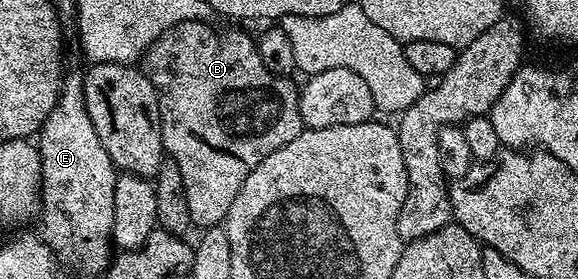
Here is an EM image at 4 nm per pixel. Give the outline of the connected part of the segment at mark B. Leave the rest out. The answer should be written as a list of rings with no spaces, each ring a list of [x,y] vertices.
[[[210,21],[177,24],[166,30],[143,53],[141,59],[141,69],[147,81],[153,83],[159,92],[159,119],[161,120],[163,149],[166,157],[175,162],[177,168],[181,168],[181,180],[185,180],[185,200],[189,200],[189,216],[192,223],[196,227],[199,226],[199,228],[220,225],[226,219],[229,208],[233,208],[233,200],[237,200],[237,192],[241,192],[249,172],[253,172],[253,168],[257,168],[257,164],[261,164],[261,160],[265,160],[265,156],[269,156],[277,148],[289,144],[289,140],[293,140],[293,136],[297,136],[305,129],[299,111],[299,90],[297,86],[291,83],[292,79],[290,77],[269,72],[269,68],[265,68],[265,64],[261,64],[256,39],[254,37],[250,38],[243,30],[218,30],[217,27],[211,25]]]

